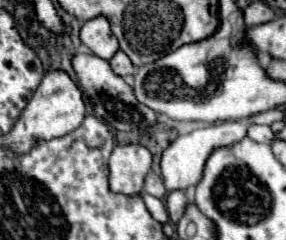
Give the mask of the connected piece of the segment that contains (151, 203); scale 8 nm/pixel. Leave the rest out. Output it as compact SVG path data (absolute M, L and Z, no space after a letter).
M142 194L142 198L144 198L144 202L146 202L148 212L150 212L160 224L168 222L168 210L166 210L166 206L164 206L164 202L162 202L160 198L154 198L154 196L150 196L150 194Z

